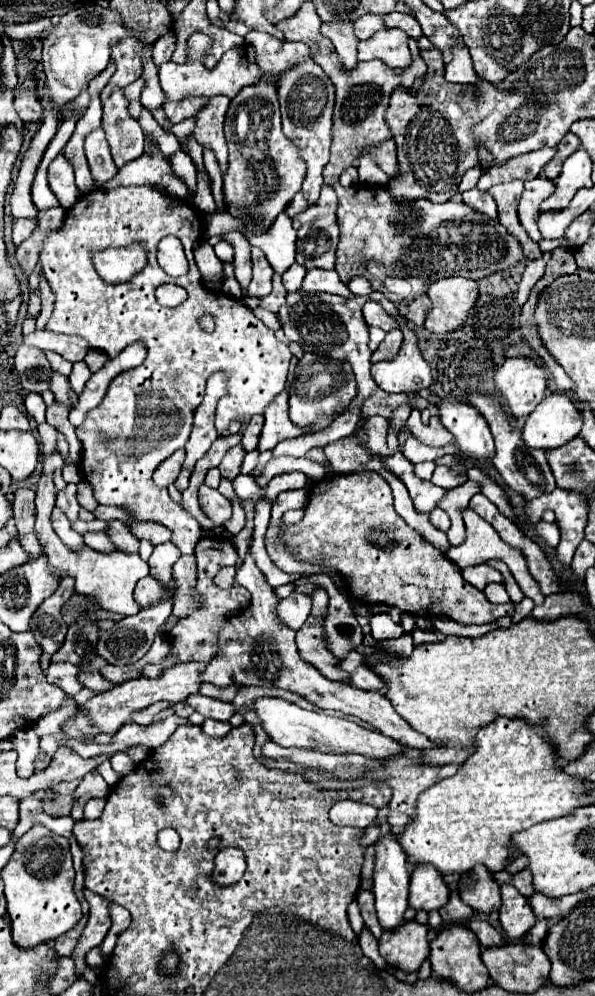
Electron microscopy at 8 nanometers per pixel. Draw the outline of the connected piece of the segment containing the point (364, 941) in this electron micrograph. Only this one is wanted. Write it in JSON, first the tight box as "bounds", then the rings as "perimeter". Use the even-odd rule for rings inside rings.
{"bounds":[359,927,387,969],"perimeter":[[[363,927],[361,935],[359,935],[359,945],[361,945],[363,953],[365,953],[379,969],[385,969],[385,967],[387,967],[385,959],[383,959],[383,957],[379,955],[379,951],[377,951],[377,939],[373,937],[373,933],[371,933],[367,927]]]}

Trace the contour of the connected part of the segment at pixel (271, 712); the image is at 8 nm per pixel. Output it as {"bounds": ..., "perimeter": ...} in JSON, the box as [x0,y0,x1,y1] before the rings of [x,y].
{"bounds":[255,697,405,759],"perimeter":[[[263,697],[255,701],[255,711],[263,721],[263,729],[267,735],[281,747],[299,747],[299,749],[317,749],[317,751],[327,751],[335,755],[345,755],[345,753],[359,753],[369,759],[387,759],[395,755],[405,755],[403,747],[395,743],[393,739],[385,737],[379,731],[365,729],[353,721],[347,721],[343,717],[329,717],[319,711],[305,711],[293,703],[287,703],[279,697]]]}

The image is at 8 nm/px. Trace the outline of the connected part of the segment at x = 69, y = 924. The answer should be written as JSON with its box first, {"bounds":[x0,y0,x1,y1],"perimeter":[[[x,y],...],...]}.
{"bounds":[1,825,81,947],"perimeter":[[[33,825],[17,843],[13,857],[1,869],[5,881],[7,915],[11,919],[13,941],[19,947],[33,947],[57,939],[73,929],[81,919],[81,905],[73,893],[75,871],[71,865],[69,839],[55,835],[45,825]]]}

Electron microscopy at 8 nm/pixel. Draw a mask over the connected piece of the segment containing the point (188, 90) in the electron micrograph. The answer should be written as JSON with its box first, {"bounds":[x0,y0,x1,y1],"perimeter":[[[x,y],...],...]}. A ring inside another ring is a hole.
{"bounds":[159,43,261,101],"perimeter":[[[245,43],[239,45],[237,49],[229,49],[229,53],[225,53],[221,57],[221,61],[217,63],[217,67],[213,69],[205,69],[199,63],[185,63],[185,65],[177,65],[173,61],[163,63],[159,67],[159,77],[161,77],[161,87],[167,93],[169,101],[181,101],[185,97],[215,97],[215,95],[225,95],[229,99],[233,99],[241,87],[245,85],[255,85],[257,81],[261,81],[261,71],[259,65],[255,61],[255,49]]]}

